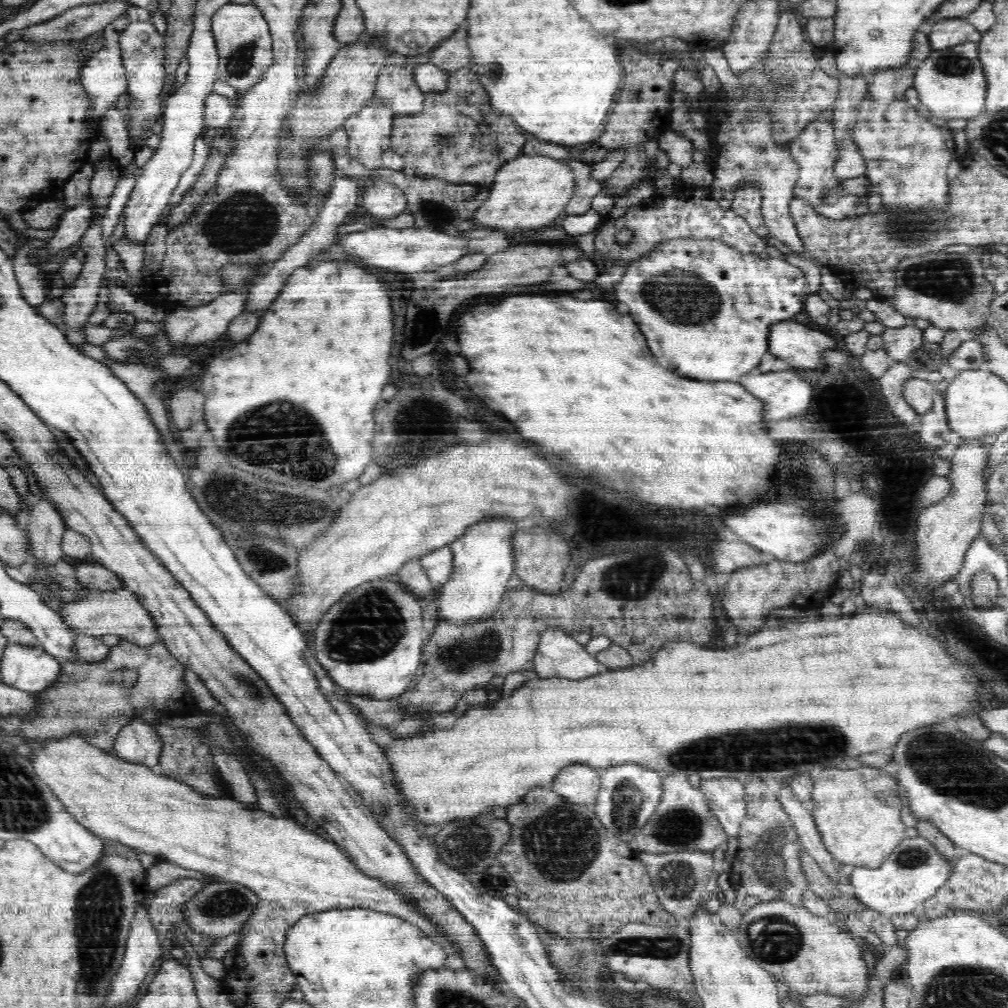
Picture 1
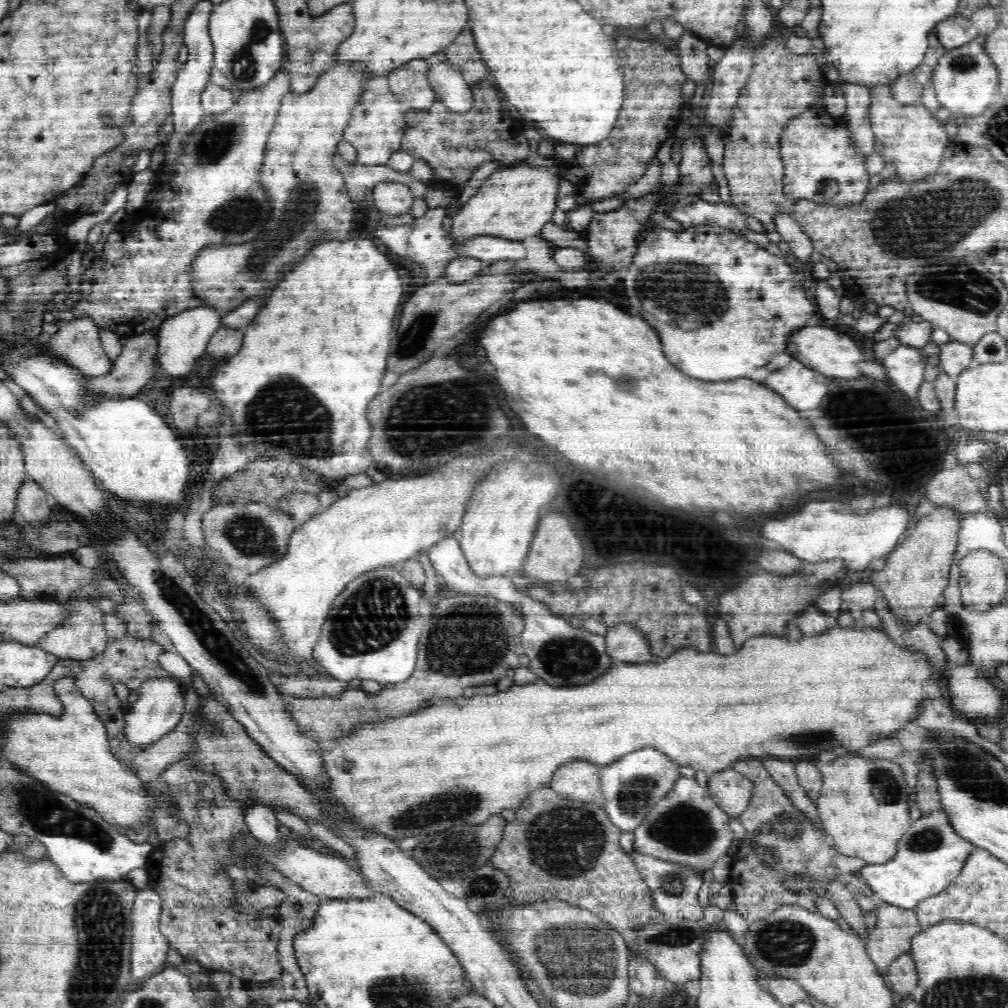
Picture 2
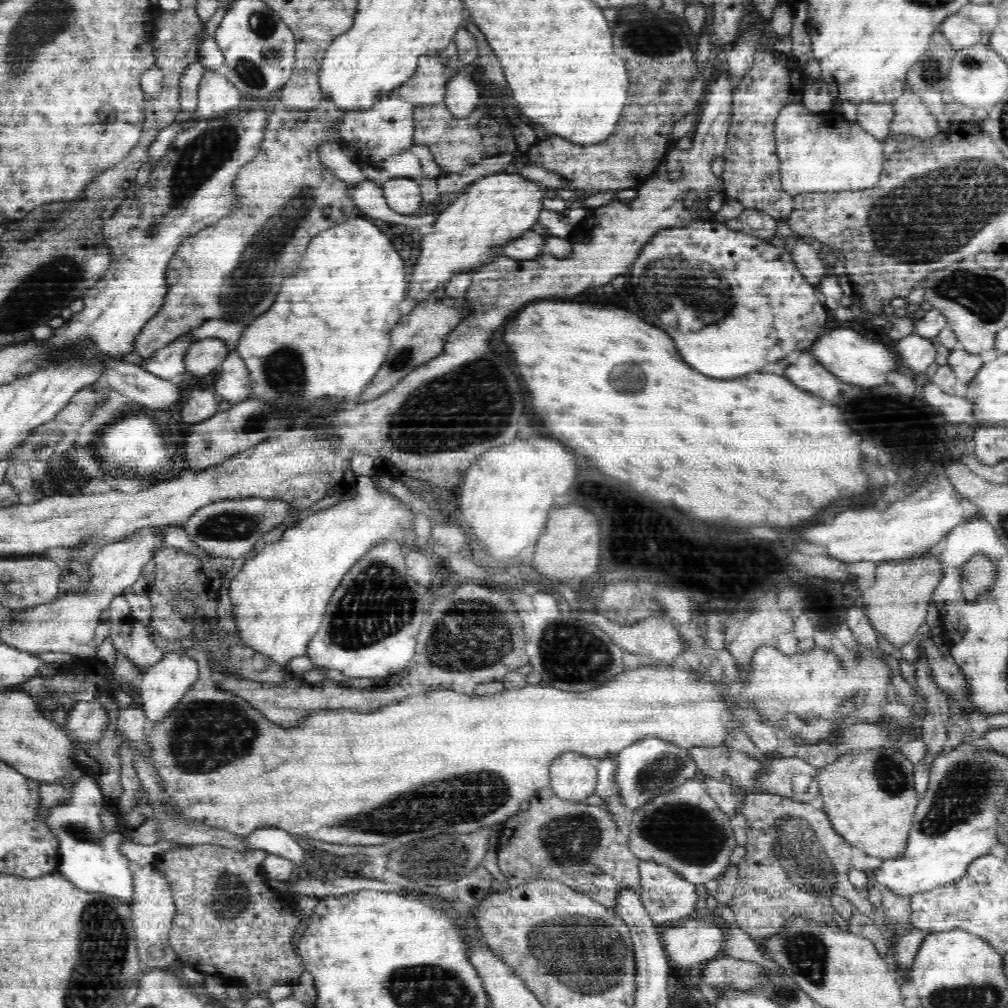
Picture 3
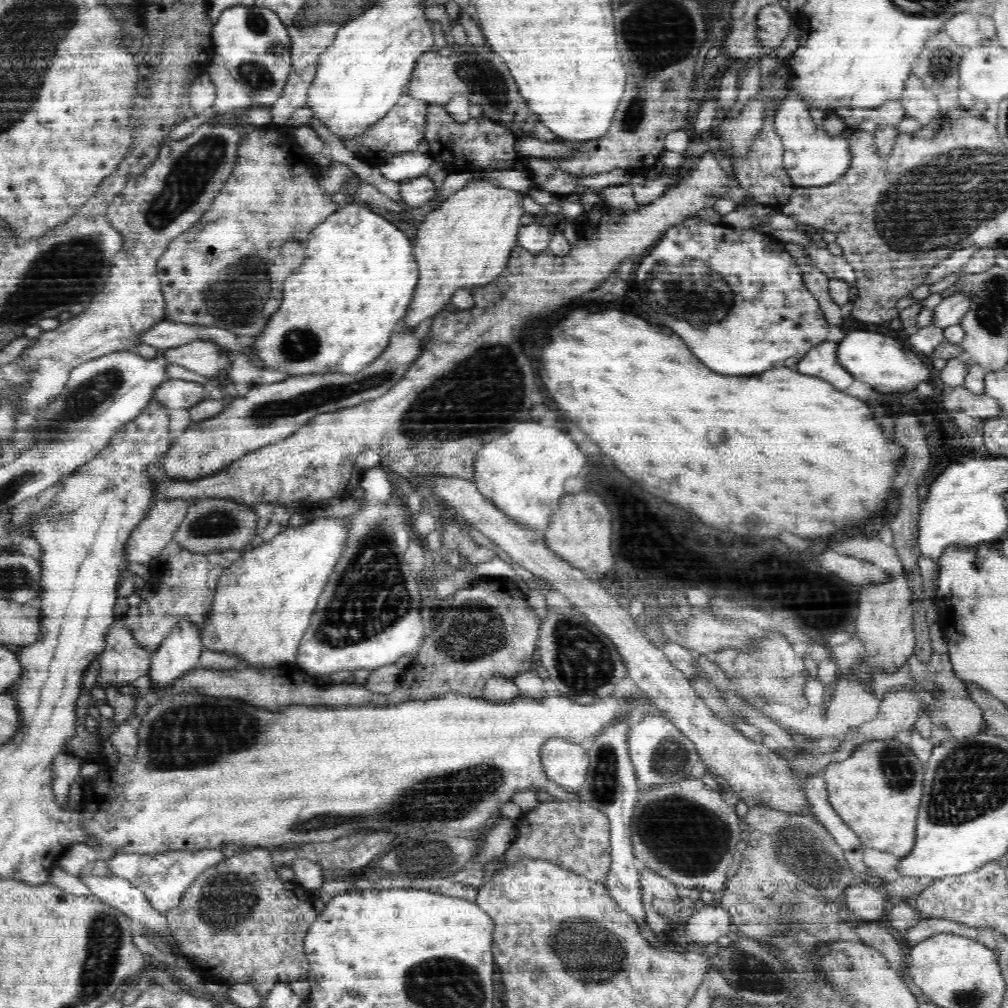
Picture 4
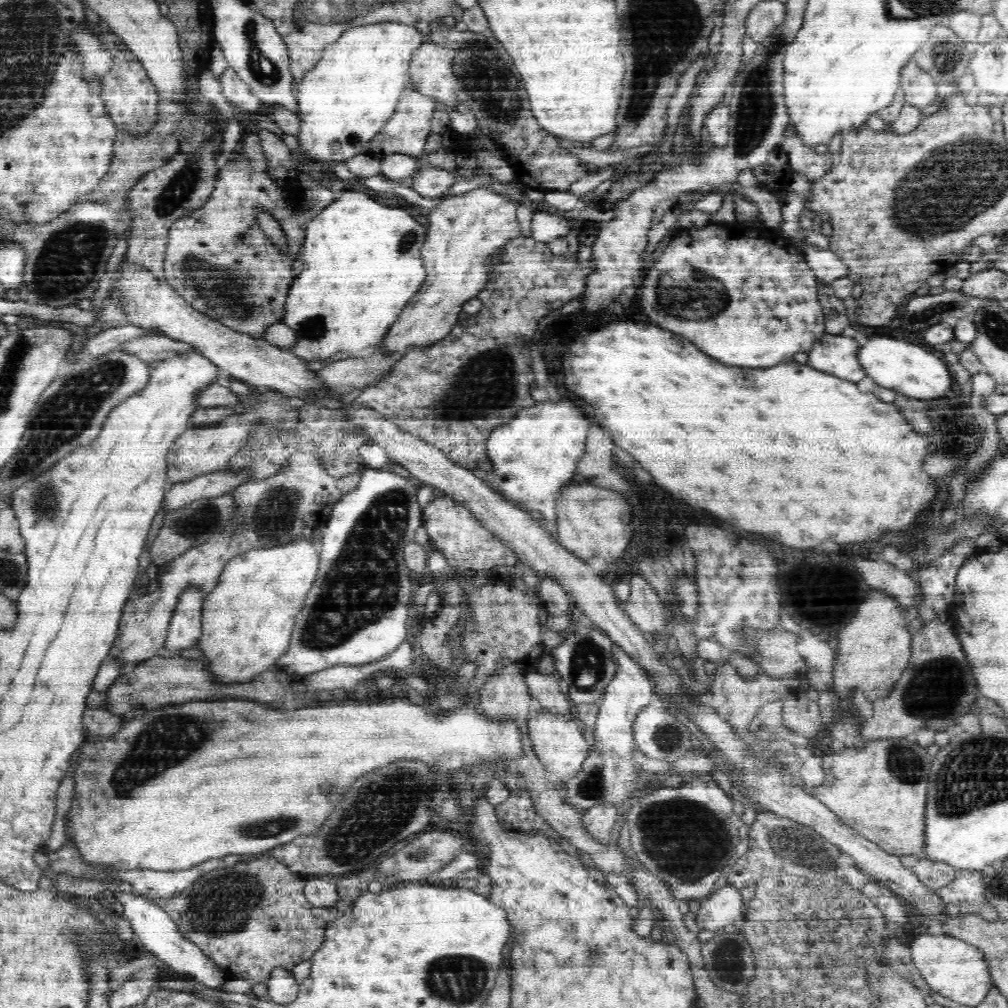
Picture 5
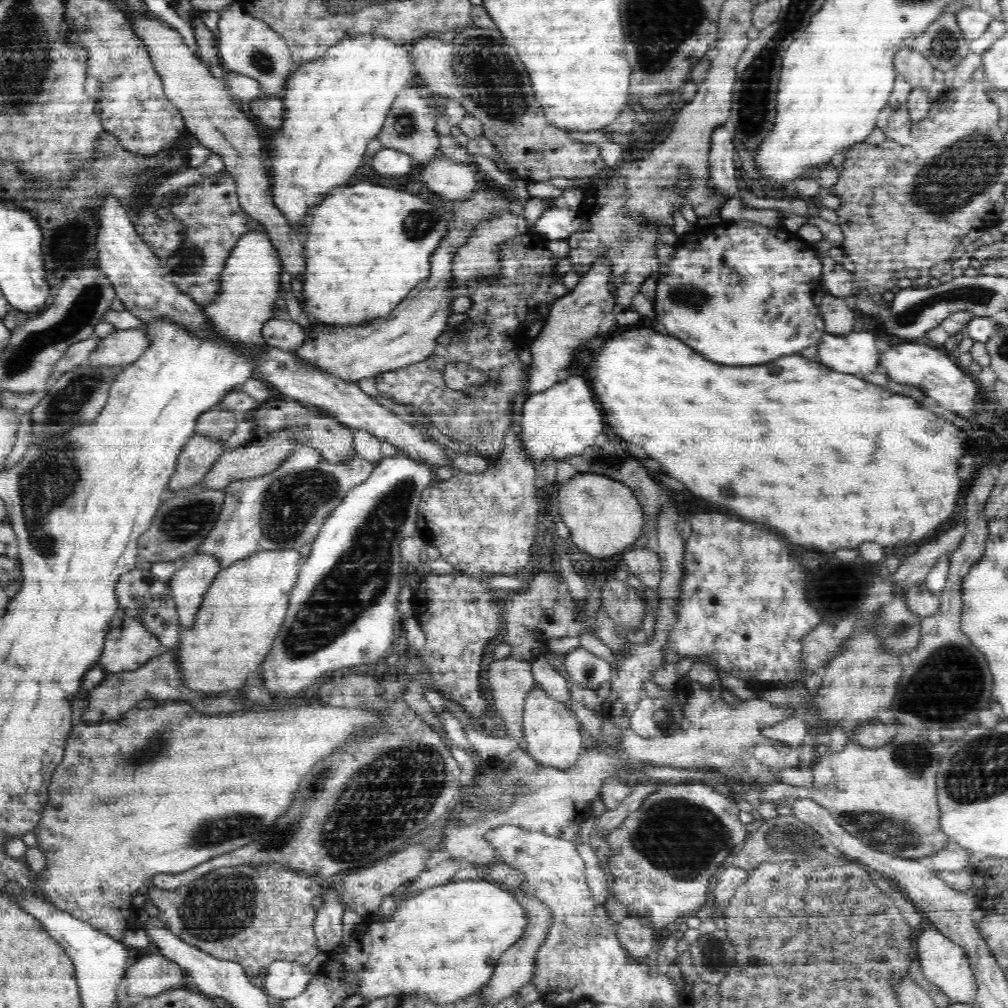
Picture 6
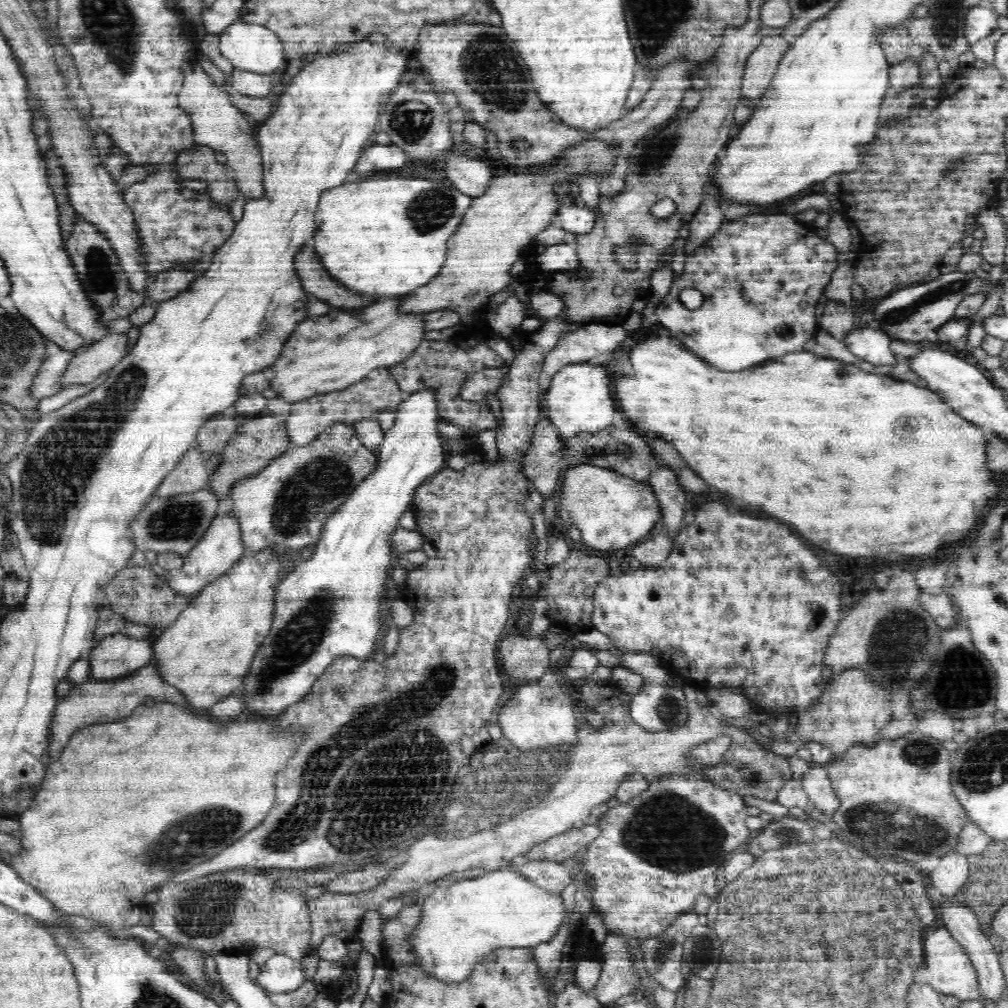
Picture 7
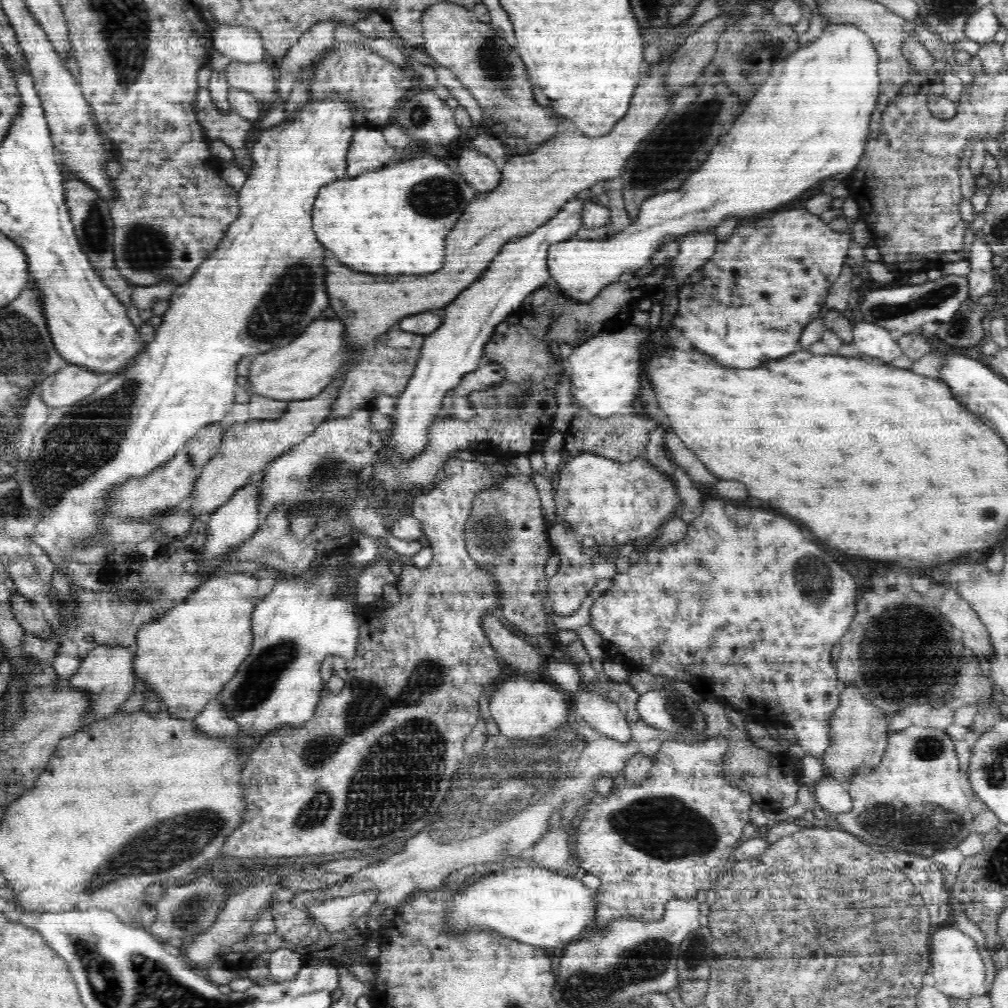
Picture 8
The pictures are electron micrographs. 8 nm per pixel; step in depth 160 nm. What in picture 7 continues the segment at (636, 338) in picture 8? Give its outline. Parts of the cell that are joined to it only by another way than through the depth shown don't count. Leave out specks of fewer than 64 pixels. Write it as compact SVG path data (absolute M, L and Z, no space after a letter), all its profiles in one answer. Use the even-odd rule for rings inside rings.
M584 362L567 363L562 370L554 374L550 388L541 398L541 404L547 410L547 418L562 442L578 436L580 432L598 432L614 424L612 418L616 414L616 404L612 386L614 376L610 378L606 368L588 366Z

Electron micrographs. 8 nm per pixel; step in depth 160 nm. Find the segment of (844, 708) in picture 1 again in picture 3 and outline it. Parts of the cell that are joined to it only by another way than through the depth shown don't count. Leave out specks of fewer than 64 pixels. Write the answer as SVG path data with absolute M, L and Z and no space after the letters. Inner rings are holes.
M763 646L754 651L751 658L750 670L735 670L735 672L739 673L735 679L728 677L726 673L722 675L720 680L716 680L716 678L710 678L706 674L682 672L682 669L674 666L668 669L667 666L644 667L641 665L638 667L634 665L629 670L613 676L608 682L584 692L563 691L542 684L524 685L516 690L504 690L502 694L494 694L494 696L464 696L464 694L456 694L453 690L428 691L412 695L398 703L382 707L377 711L362 712L350 709L310 711L303 715L297 723L298 726L290 727L290 730L286 730L286 727L272 722L265 715L262 715L259 710L252 708L252 705L243 698L218 688L216 679L214 679L217 675L212 670L208 658L209 654L205 654L205 652L194 652L194 659L196 659L199 666L198 680L175 703L174 710L170 710L170 714L164 715L162 719L155 720L152 734L150 734L147 740L148 745L152 747L150 760L159 778L159 788L161 788L161 794L163 794L159 800L161 810L167 816L171 814L171 818L183 820L185 824L196 824L196 822L199 822L199 824L207 826L207 828L220 829L238 837L246 838L250 833L254 833L255 830L262 828L276 828L282 829L283 832L302 834L306 838L314 838L314 840L320 840L320 842L324 840L324 842L332 842L332 844L360 845L361 848L364 846L389 846L392 850L413 841L424 840L426 837L432 837L438 833L467 835L485 826L502 824L518 812L517 807L524 800L530 800L536 792L550 785L550 764L563 751L574 750L574 752L584 754L590 758L608 758L610 754L616 756L627 745L648 736L658 736L658 739L669 740L670 743L685 747L685 750L688 751L695 745L713 747L714 745L724 744L725 740L729 738L728 732L741 730L740 721L734 720L732 714L730 714L730 710L728 710L730 702L736 702L739 706L746 706L746 708L754 708L760 714L761 720L766 722L768 726L776 728L776 730L780 730L780 728L788 730L786 718L790 714L798 716L798 718L804 718L804 720L824 718L830 724L834 724L834 730L836 730L836 726L838 728L848 728L848 726L858 723L884 723L889 719L886 713L884 713L884 704L891 700L892 693L892 690L890 690L892 688L890 665L882 657L874 655L872 649L860 646L859 653L855 656L854 668L846 668L846 666L842 666L840 658L836 656L834 651L826 651L820 647L814 647L812 650L804 652L804 654L794 654L792 656L782 654L776 647ZM732 682L741 684L741 689L734 691L730 687ZM858 692L859 694L864 694L863 697L866 704L863 703L861 707L858 707L858 710L851 712L848 718L842 718L840 712L838 712L840 706L848 698L853 699L852 696L856 696Z

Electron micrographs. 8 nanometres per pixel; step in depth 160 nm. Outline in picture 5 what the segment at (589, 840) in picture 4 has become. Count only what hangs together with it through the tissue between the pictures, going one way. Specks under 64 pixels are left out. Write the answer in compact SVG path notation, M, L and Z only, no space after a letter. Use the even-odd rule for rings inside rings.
M607 801L583 811L581 822L589 835L593 836L593 840L600 844L609 845L612 842L609 835L618 813L616 803Z

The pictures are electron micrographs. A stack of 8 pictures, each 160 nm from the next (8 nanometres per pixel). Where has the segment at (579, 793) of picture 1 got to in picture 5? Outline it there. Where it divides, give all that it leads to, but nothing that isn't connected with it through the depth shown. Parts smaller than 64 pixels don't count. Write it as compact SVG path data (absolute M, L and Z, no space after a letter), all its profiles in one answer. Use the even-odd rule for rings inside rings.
M542 707L541 713L534 720L528 721L527 726L533 751L553 780L566 779L568 782L582 770L582 764L589 755L591 747L586 742L580 722L574 714L560 715L549 707Z

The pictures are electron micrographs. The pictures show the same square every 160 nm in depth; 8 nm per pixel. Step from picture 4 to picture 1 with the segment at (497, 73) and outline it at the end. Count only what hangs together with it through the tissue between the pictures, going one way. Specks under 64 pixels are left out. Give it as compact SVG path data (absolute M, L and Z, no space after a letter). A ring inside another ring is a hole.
M397 60L387 64L377 76L373 97L380 98L384 107L390 107L395 116L421 113L425 93L415 83L413 70Z

